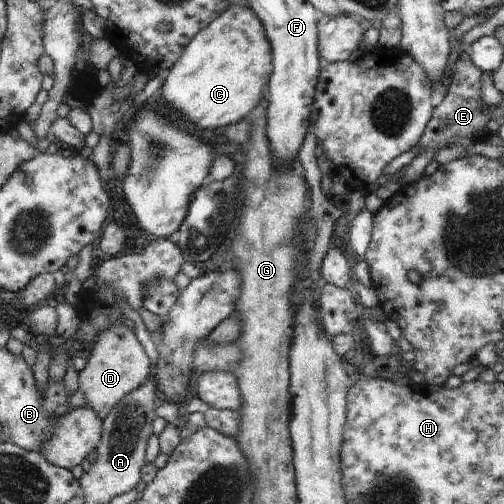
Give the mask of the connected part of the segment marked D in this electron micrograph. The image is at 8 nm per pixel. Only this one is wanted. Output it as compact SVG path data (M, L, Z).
M116 318L107 330L98 333L92 341L95 342L94 347L85 368L79 372L79 390L86 397L86 406L92 407L103 420L125 394L142 386L152 376L152 364L136 339L131 324L123 318Z

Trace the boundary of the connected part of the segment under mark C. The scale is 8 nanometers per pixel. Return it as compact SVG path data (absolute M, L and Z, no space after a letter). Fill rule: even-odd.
M229 5L205 29L202 29L184 49L182 56L164 75L162 98L186 114L198 128L220 128L246 119L267 96L272 72L272 49L262 21L246 5Z

